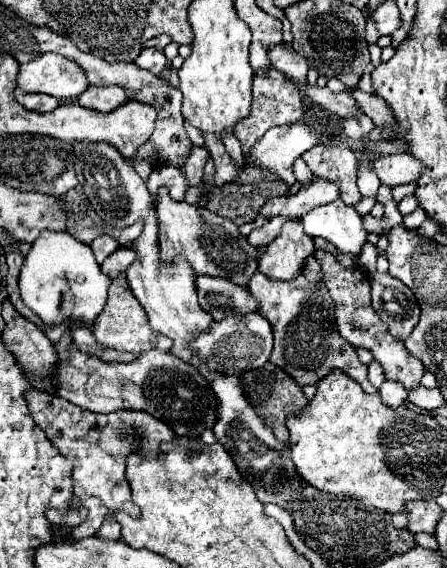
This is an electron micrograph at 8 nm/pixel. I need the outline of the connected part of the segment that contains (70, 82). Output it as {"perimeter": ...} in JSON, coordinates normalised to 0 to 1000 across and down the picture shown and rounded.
{"perimeter":[[[92,97],[47,114],[38,157],[56,164],[105,164],[128,174],[163,174],[195,157],[195,136],[172,111],[136,97]]]}

